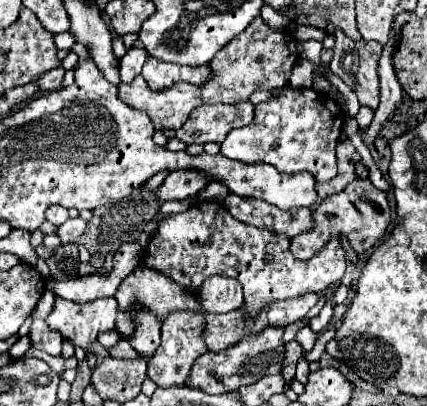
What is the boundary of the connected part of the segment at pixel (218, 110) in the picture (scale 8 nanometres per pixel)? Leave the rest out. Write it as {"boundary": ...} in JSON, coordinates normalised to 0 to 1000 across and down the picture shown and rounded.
{"boundary":[[[548,254],[548,259],[478,259],[464,264],[445,293],[412,323],[412,342],[436,357],[450,352],[520,352],[529,328],[553,313],[571,313],[595,288],[595,259]]]}

